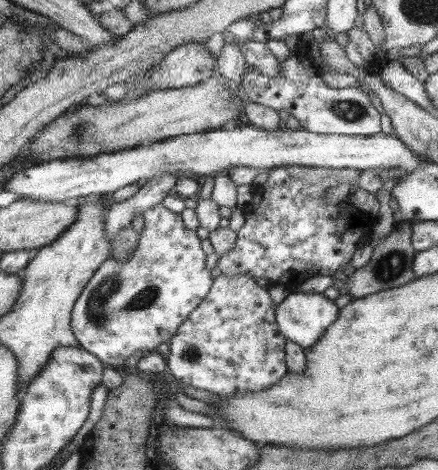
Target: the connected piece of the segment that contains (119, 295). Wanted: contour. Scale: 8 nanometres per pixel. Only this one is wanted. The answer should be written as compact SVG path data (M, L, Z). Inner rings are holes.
M154 205L152 208L147 208L141 212L142 214L142 230L136 243L136 248L130 253L130 256L123 261L112 258L111 256L95 270L90 280L84 285L82 292L79 294L78 300L75 301L74 308L71 310L71 331L80 344L80 348L84 348L89 354L92 354L98 361L115 369L121 369L124 362L132 358L133 352L141 351L154 352L159 344L168 344L172 336L176 333L181 325L190 317L193 310L200 304L200 301L210 292L211 284L214 280L210 277L210 271L204 267L204 251L201 249L201 240L196 235L195 231L184 226L182 214L173 213L167 207L162 205Z

